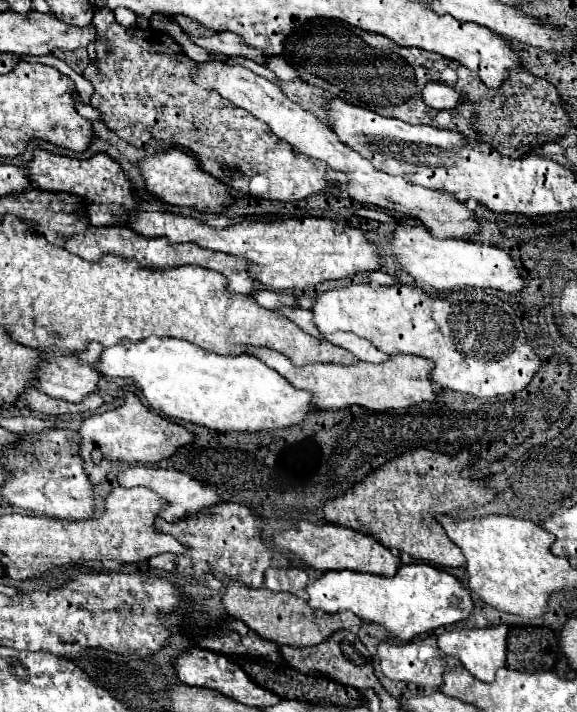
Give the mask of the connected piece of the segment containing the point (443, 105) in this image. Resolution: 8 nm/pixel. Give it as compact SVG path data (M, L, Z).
M430 82L424 90L422 90L422 98L430 108L436 110L448 110L454 108L456 102L462 98L460 92L456 92L454 88L440 84L440 82Z

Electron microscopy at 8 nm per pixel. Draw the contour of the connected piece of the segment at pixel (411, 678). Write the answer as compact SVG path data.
M434 636L426 638L416 638L406 644L396 644L396 642L380 642L378 646L378 656L380 656L380 666L386 678L392 680L402 680L402 682L414 682L416 686L424 690L440 690L442 688L442 676L448 670L458 670L462 668L462 662L454 656L442 654L442 650L436 644Z

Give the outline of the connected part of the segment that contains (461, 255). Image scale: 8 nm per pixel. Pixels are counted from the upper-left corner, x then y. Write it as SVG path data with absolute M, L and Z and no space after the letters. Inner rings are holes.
M400 226L390 236L390 250L396 264L406 270L416 280L416 284L426 284L436 292L454 292L466 288L518 292L522 288L522 278L512 258L496 246L454 238L440 240L434 238L424 226Z

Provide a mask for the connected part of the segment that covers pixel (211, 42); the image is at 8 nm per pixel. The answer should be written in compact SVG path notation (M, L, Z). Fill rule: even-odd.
M233 32L215 33L209 37L192 37L186 34L196 45L215 52L224 53L228 57L245 57L264 65L267 54L261 50L250 48L237 34Z

